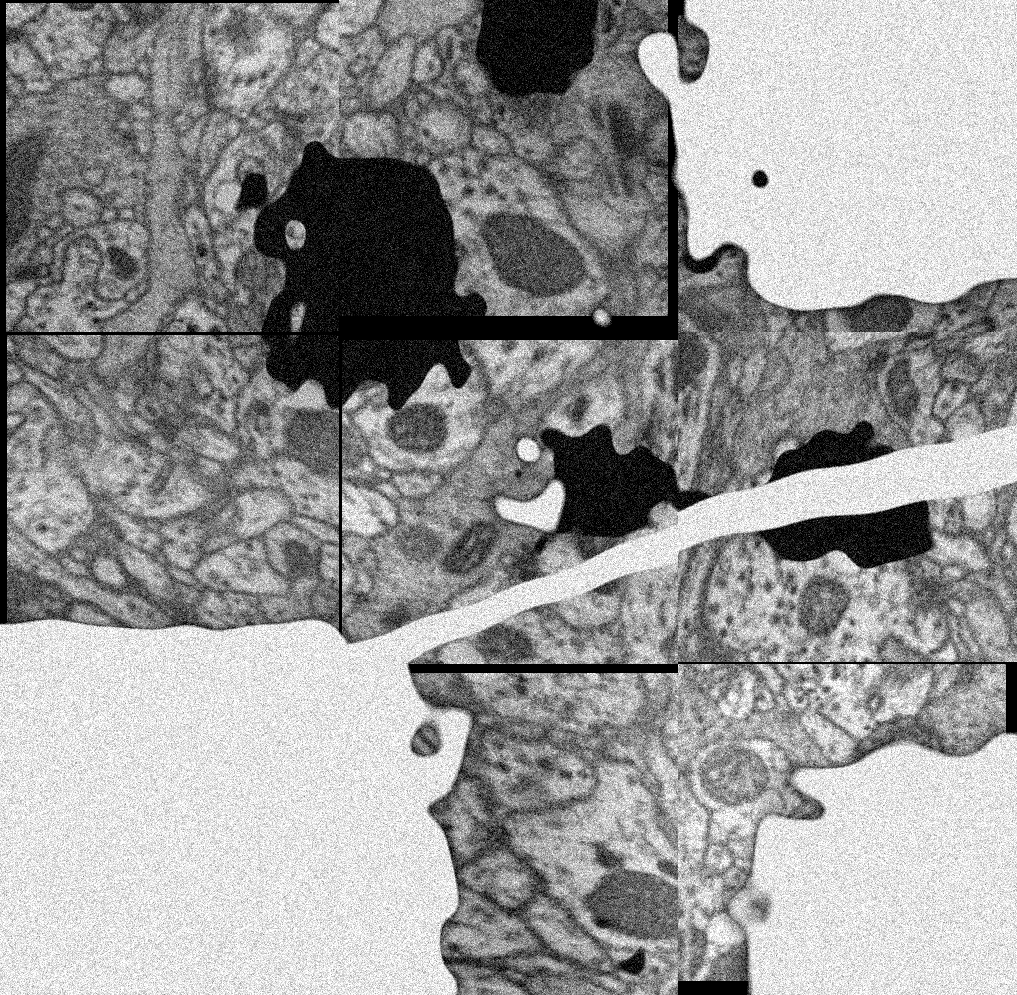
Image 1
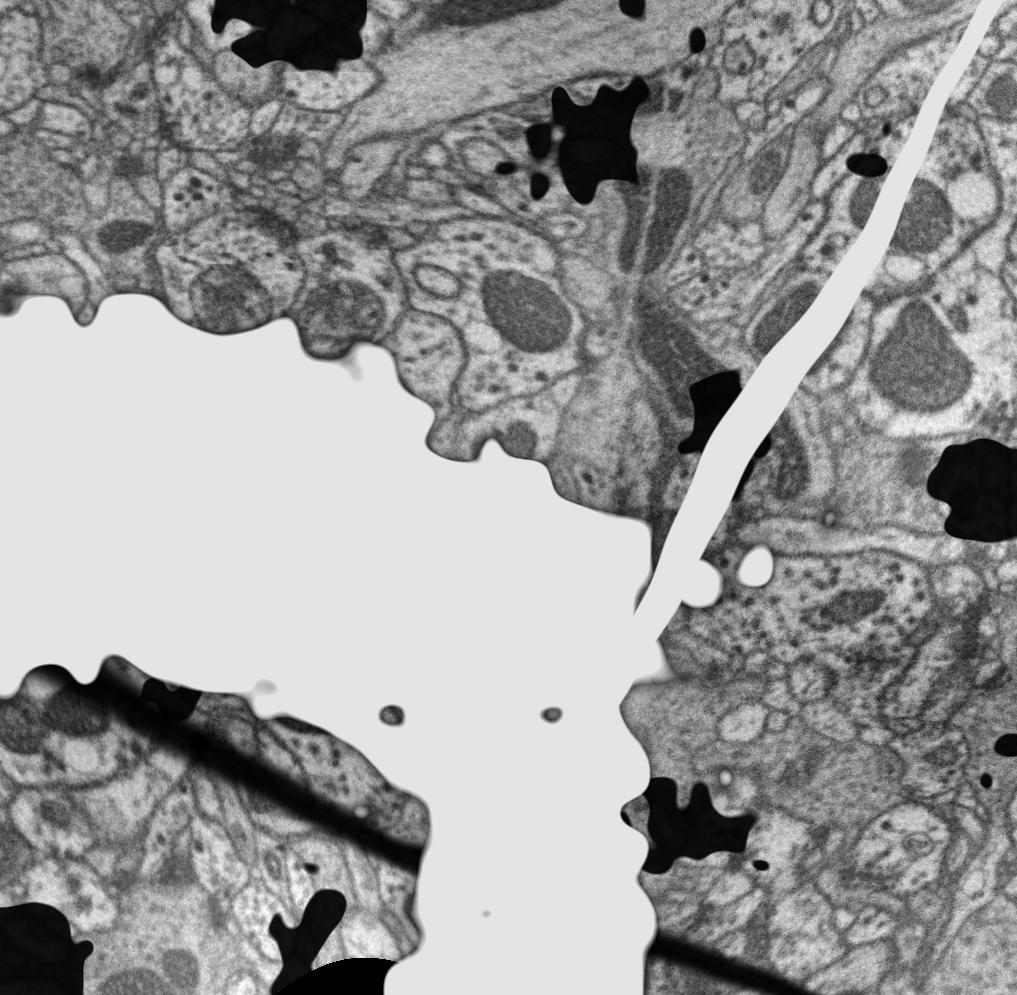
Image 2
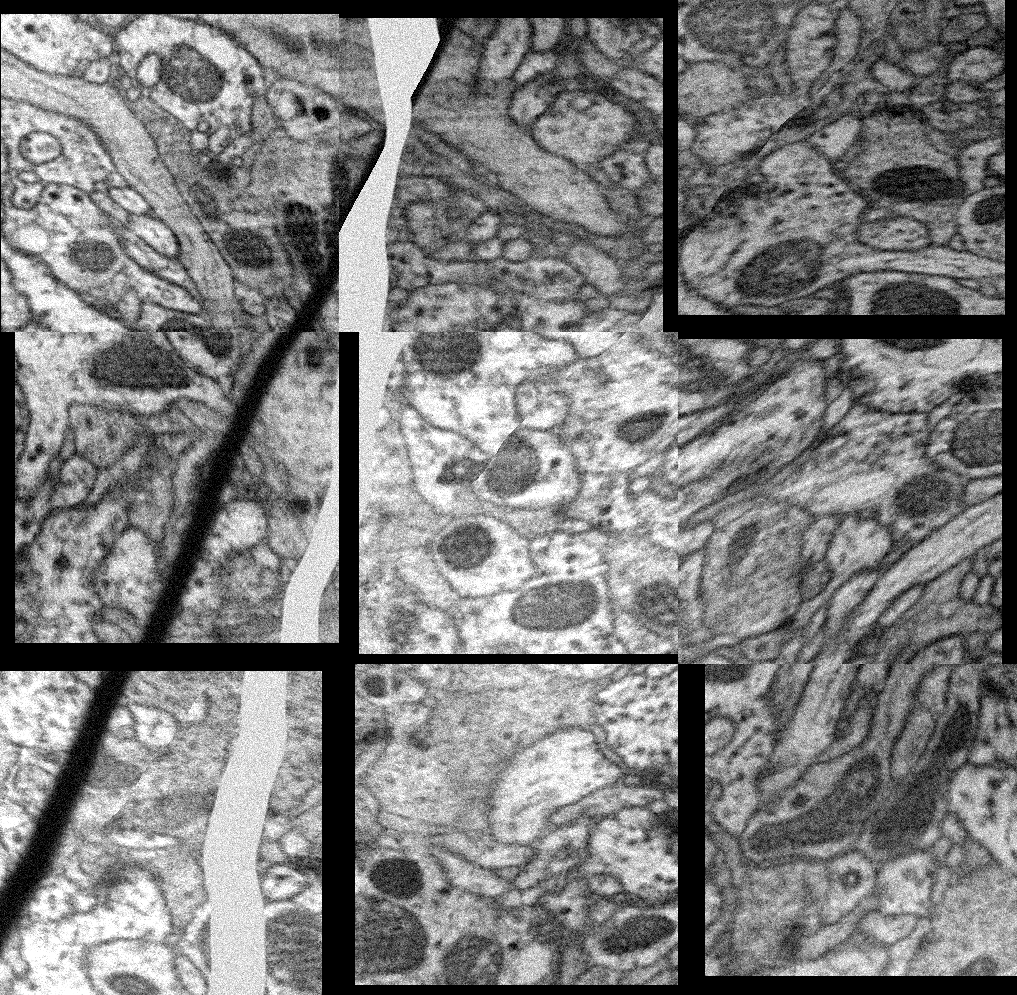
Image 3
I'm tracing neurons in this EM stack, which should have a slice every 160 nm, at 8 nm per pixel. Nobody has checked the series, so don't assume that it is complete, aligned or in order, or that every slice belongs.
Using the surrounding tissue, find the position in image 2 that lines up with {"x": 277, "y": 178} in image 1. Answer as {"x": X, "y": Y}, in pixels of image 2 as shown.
{"x": 241, "y": 211}

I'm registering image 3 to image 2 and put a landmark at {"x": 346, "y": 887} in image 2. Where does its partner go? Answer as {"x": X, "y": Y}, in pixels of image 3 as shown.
{"x": 749, "y": 908}

